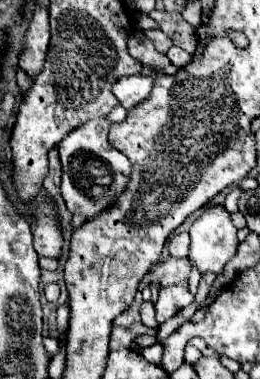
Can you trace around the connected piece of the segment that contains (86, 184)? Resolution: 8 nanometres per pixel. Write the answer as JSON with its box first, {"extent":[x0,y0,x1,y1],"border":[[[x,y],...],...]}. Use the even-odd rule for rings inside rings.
{"extent":[58,118,130,218],"border":[[[106,118],[92,120],[70,132],[58,144],[62,162],[62,198],[72,214],[82,214],[84,218],[98,216],[116,200],[118,194],[124,192],[128,184],[130,162],[108,144],[108,128],[110,122]]]}

